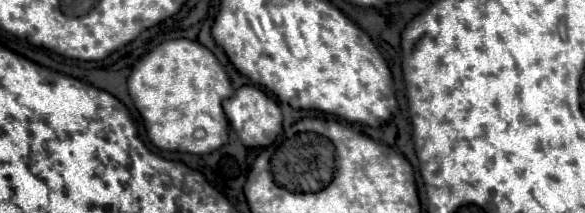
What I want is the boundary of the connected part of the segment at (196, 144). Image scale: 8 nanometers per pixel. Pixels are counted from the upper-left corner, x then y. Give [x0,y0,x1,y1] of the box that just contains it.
[127,38,233,154]

